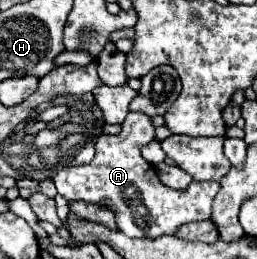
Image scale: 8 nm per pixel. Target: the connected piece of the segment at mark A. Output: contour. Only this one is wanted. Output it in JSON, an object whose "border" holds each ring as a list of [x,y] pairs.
{"border":[[[130,112],[122,124],[122,132],[116,136],[106,136],[100,134],[96,142],[96,156],[92,158],[90,164],[76,166],[76,168],[62,168],[58,170],[52,180],[56,184],[58,194],[62,194],[66,200],[84,200],[92,204],[102,204],[110,208],[116,216],[116,226],[122,234],[128,238],[158,238],[158,236],[174,236],[182,224],[196,222],[196,220],[206,220],[212,216],[212,200],[218,192],[218,182],[192,182],[186,190],[172,190],[164,186],[150,162],[144,160],[142,156],[142,146],[150,144],[156,140],[154,124],[150,116],[142,112]]]}

